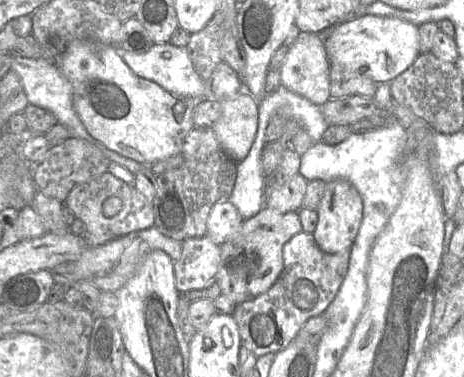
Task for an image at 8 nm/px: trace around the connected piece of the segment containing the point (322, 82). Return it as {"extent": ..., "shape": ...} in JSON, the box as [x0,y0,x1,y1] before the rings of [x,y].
{"extent":[279,32,330,106],"shape":[[[300,32],[289,47],[284,62],[279,70],[281,85],[320,106],[329,100],[330,78],[329,60],[324,41],[312,32]]]}

